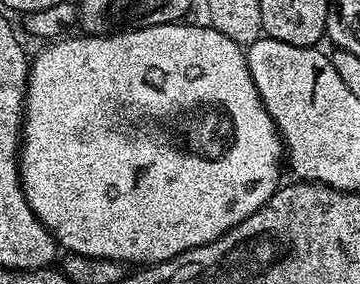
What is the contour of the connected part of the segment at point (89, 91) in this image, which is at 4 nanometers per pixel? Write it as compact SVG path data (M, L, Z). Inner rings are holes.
M175 23L172 25L144 27L143 29L135 29L133 31L119 31L111 33L108 37L92 37L89 35L77 35L78 37L74 37L75 35L70 35L65 39L59 39L42 47L42 50L35 57L33 54L30 61L30 76L26 79L26 100L24 102L20 152L18 155L18 177L22 181L22 190L26 196L26 202L30 204L32 211L40 219L42 226L53 235L55 242L61 248L63 245L63 250L66 253L79 253L80 255L88 255L89 257L112 259L113 261L129 263L131 266L134 264L134 267L145 267L155 265L161 261L171 261L176 255L180 255L192 247L200 247L204 243L212 243L220 235L224 235L229 229L236 227L244 219L248 219L248 215L252 215L257 209L264 207L264 203L268 203L268 199L272 199L272 195L280 187L278 176L282 173L282 165L284 169L284 146L282 138L278 136L278 129L274 126L274 120L268 115L268 111L256 91L256 83L250 74L243 46L232 43L232 39L228 39L228 35L220 35L220 31L210 28L209 24L186 24Z

